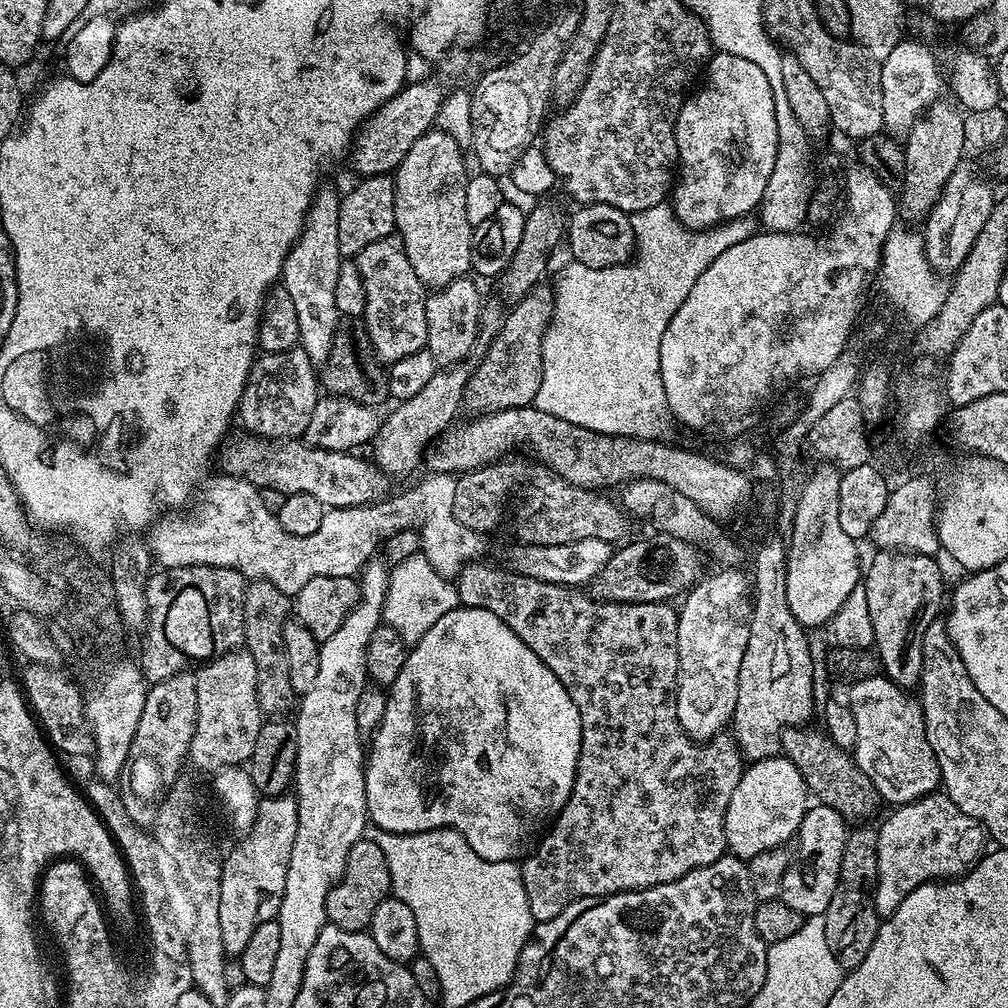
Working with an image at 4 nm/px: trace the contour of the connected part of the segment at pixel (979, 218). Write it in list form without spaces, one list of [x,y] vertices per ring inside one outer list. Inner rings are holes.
[[[961,162],[946,182],[940,200],[928,213],[928,225],[922,228],[926,258],[935,272],[954,274],[959,270],[966,254],[970,254],[970,246],[974,246],[982,226],[986,226],[986,218],[990,218],[993,203],[991,186],[976,173],[974,165]]]

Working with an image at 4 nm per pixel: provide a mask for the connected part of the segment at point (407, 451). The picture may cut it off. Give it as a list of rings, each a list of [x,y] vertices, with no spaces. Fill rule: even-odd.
[[[464,362],[441,367],[434,378],[426,382],[426,387],[414,394],[414,398],[399,401],[395,405],[396,409],[381,419],[380,428],[370,445],[370,456],[387,476],[408,476],[419,464],[425,463],[430,445],[439,440],[447,428],[452,427],[459,417],[456,415],[462,412],[469,375],[469,365]]]

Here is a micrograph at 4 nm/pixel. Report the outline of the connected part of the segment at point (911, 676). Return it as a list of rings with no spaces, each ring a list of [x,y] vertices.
[[[880,550],[875,554],[877,556],[869,564],[867,561],[862,576],[870,623],[874,625],[874,652],[880,655],[883,675],[900,689],[912,690],[919,685],[922,674],[922,646],[926,630],[941,615],[946,600],[944,576],[931,556],[891,550]]]

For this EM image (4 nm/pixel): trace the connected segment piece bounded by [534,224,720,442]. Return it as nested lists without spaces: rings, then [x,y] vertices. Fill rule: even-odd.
[[[656,224],[656,268],[630,268],[627,264],[619,264],[613,268],[591,268],[585,264],[568,262],[568,265],[560,272],[560,277],[554,283],[554,310],[552,311],[552,321],[548,324],[548,329],[544,335],[544,345],[542,346],[542,386],[538,386],[538,394],[534,401],[534,406],[546,414],[554,414],[554,418],[562,418],[562,422],[574,422],[574,426],[582,426],[591,432],[604,434],[606,436],[636,436],[640,440],[662,440],[671,441],[674,421],[672,413],[668,410],[666,402],[666,386],[662,386],[662,370],[660,369],[660,347],[662,346],[662,334],[666,334],[666,326],[670,326],[670,318],[674,318],[672,308],[678,310],[676,304],[682,306],[680,296],[688,291],[688,284],[698,282],[696,272],[700,268],[706,270],[704,264],[710,266],[708,260],[714,262],[712,256],[718,258],[716,252],[720,254],[720,232],[716,236],[704,235],[704,240],[692,240],[692,244],[676,244],[676,240],[660,240],[660,224]]]

